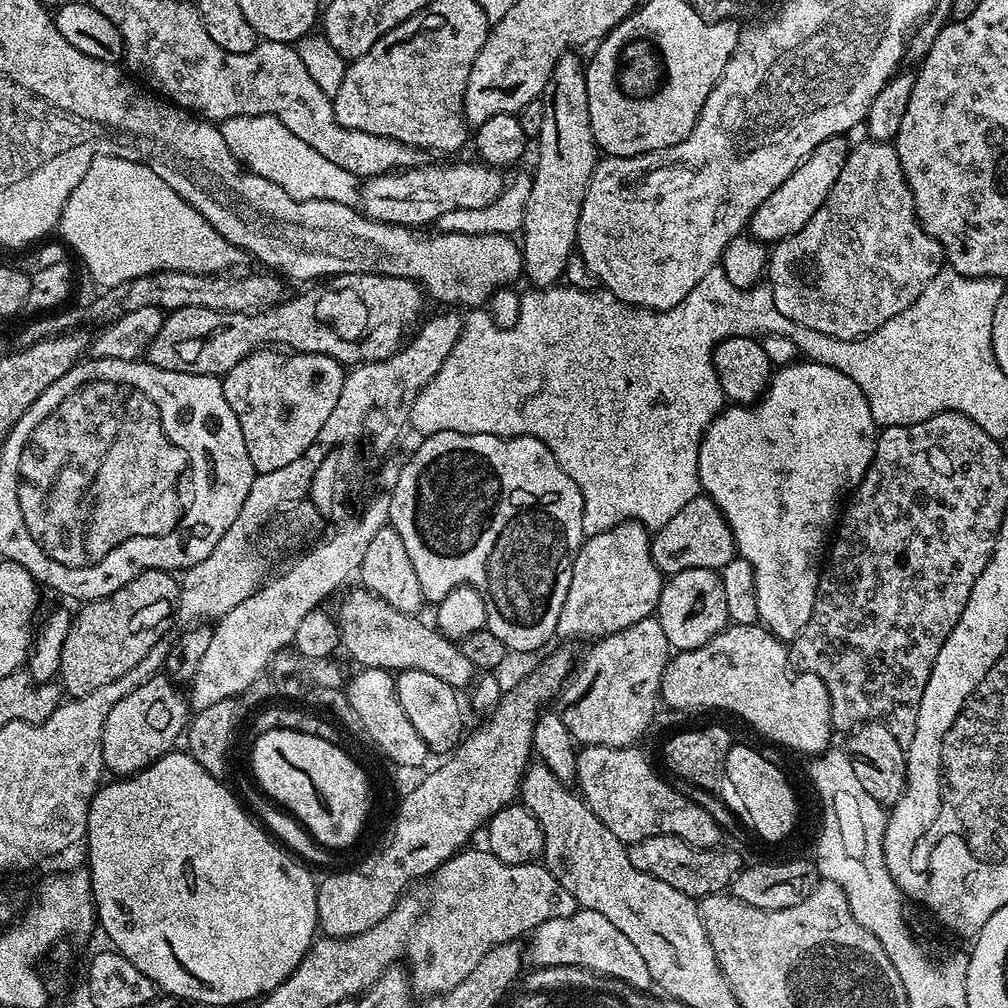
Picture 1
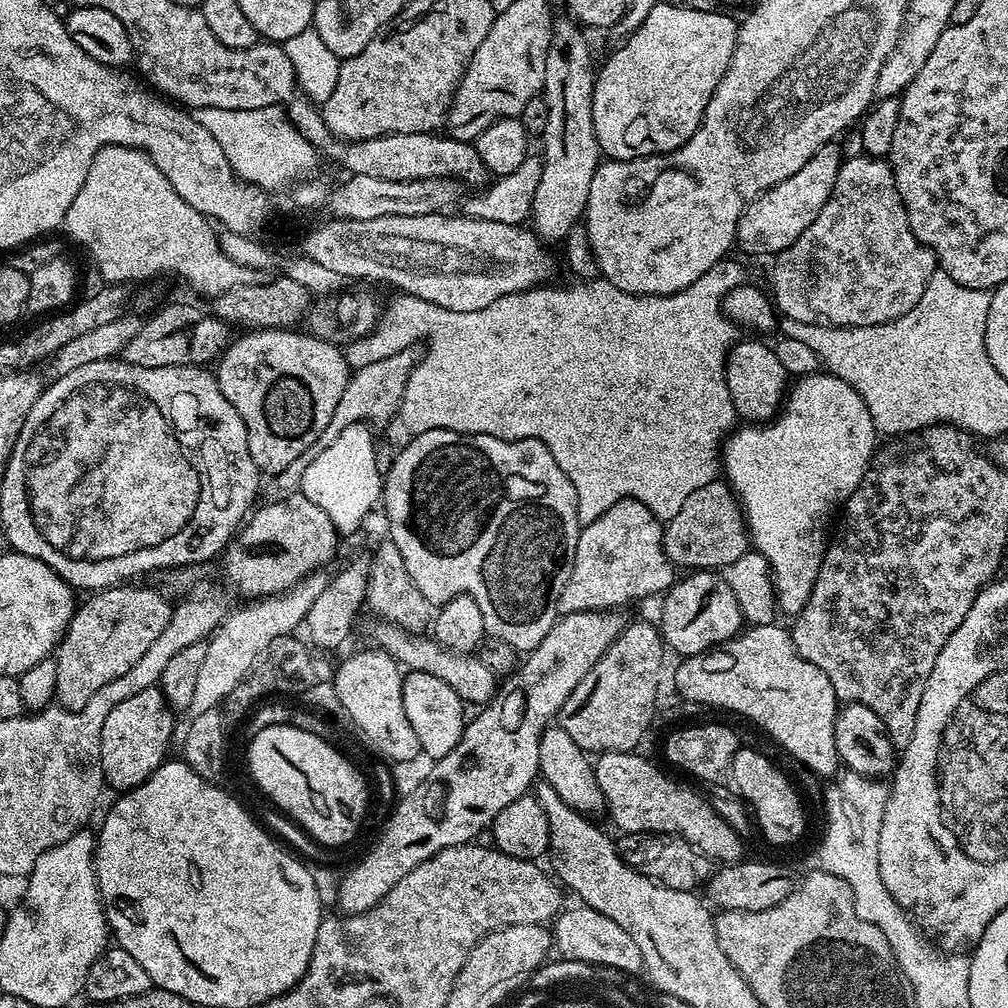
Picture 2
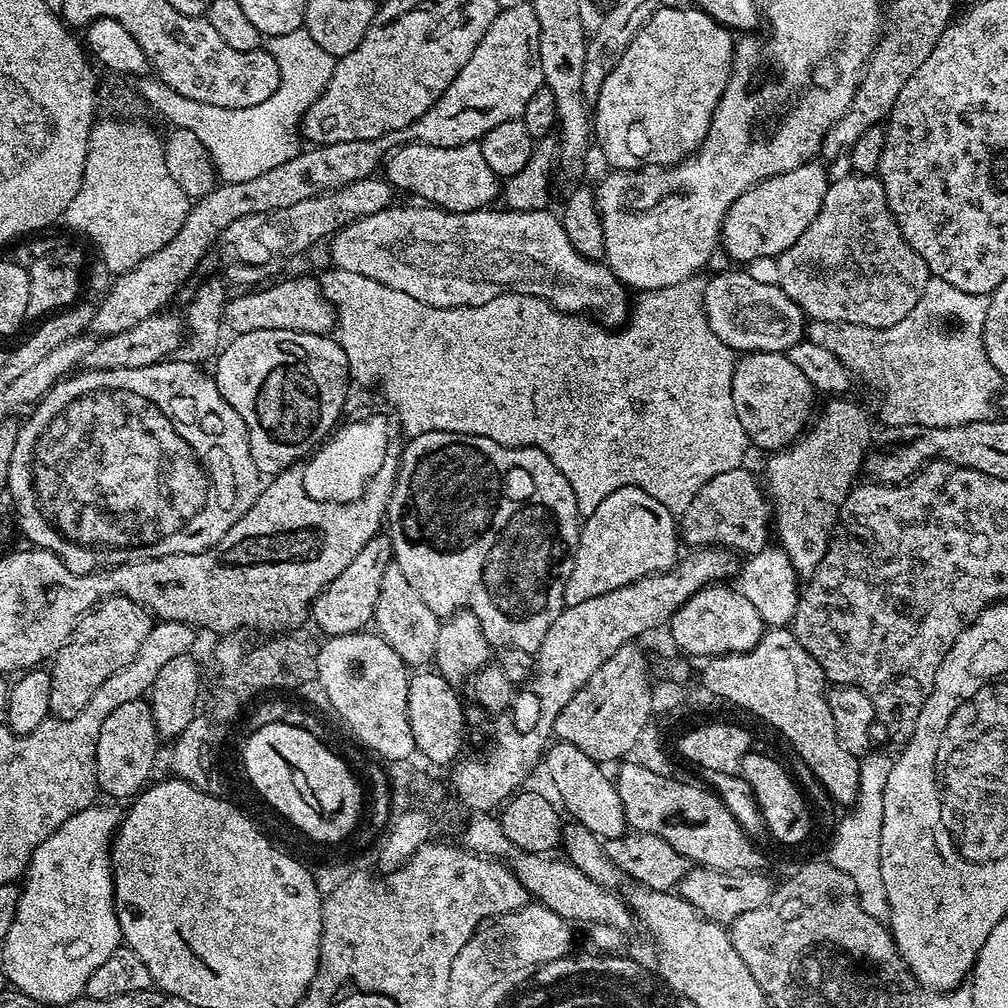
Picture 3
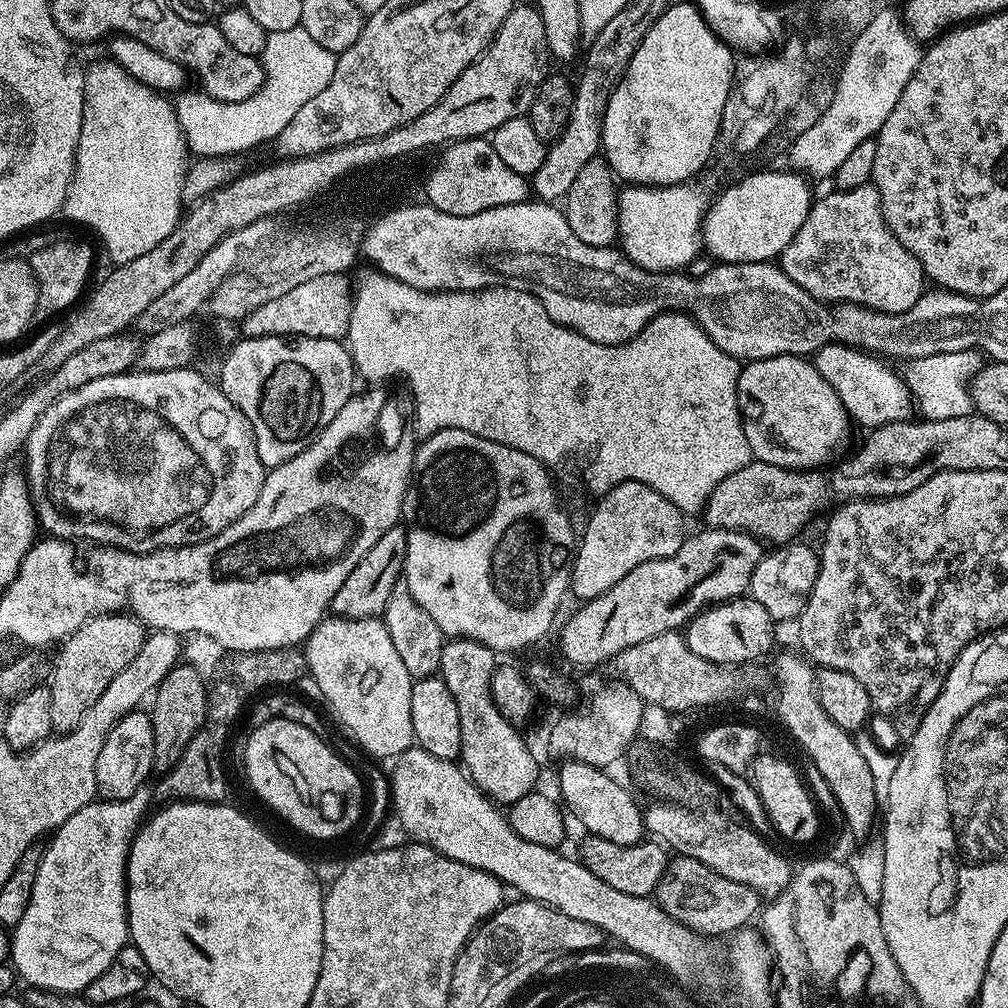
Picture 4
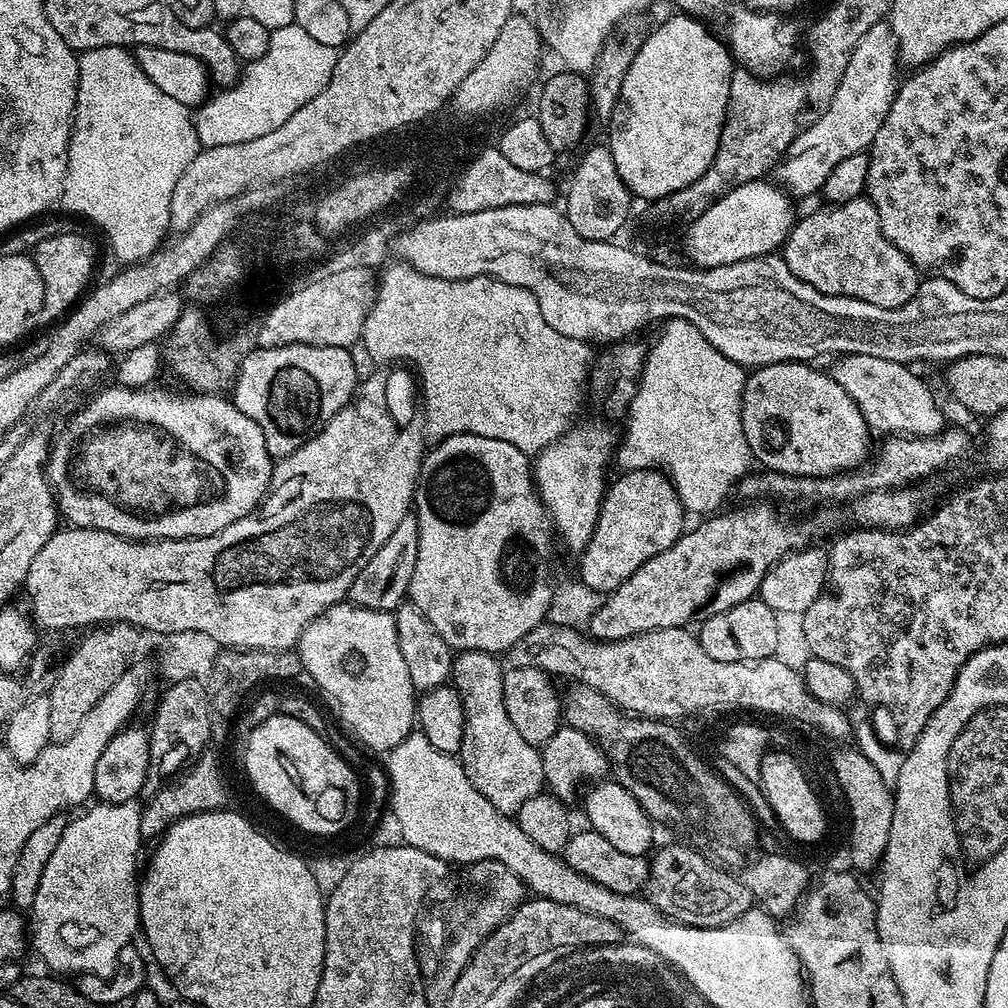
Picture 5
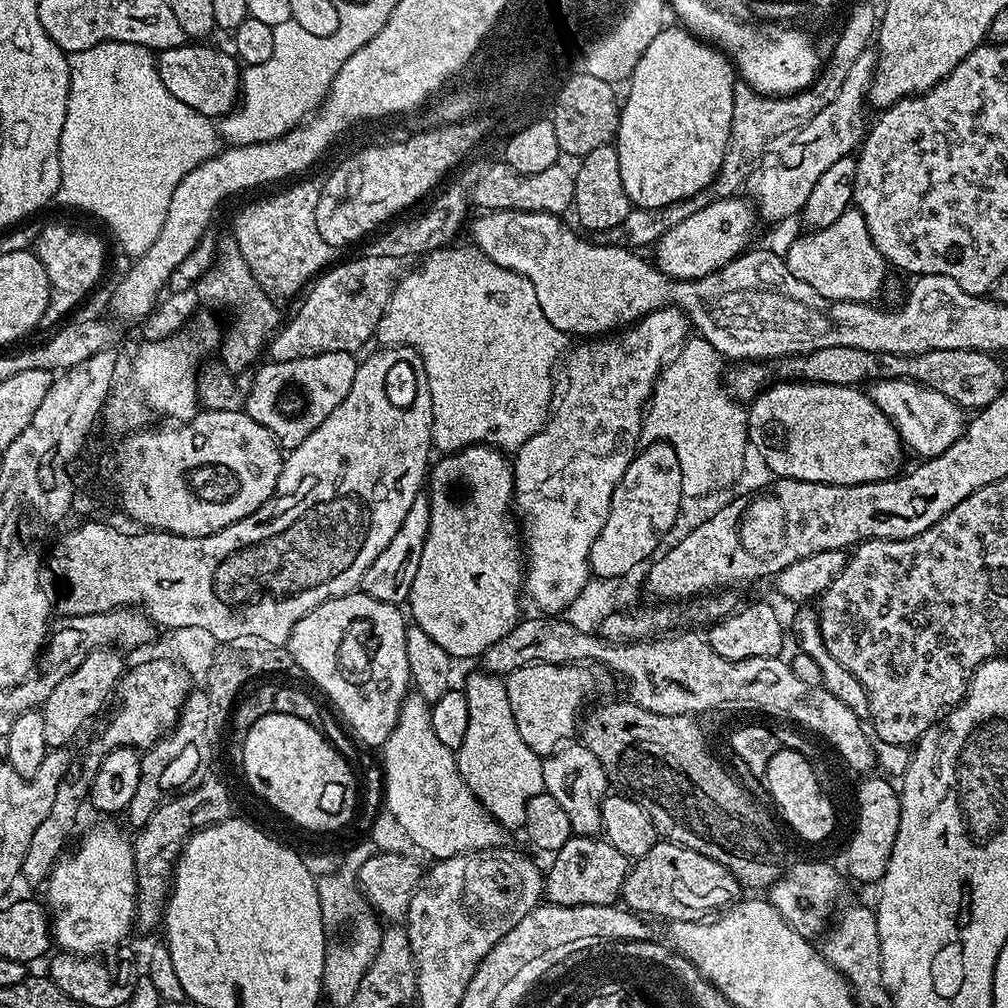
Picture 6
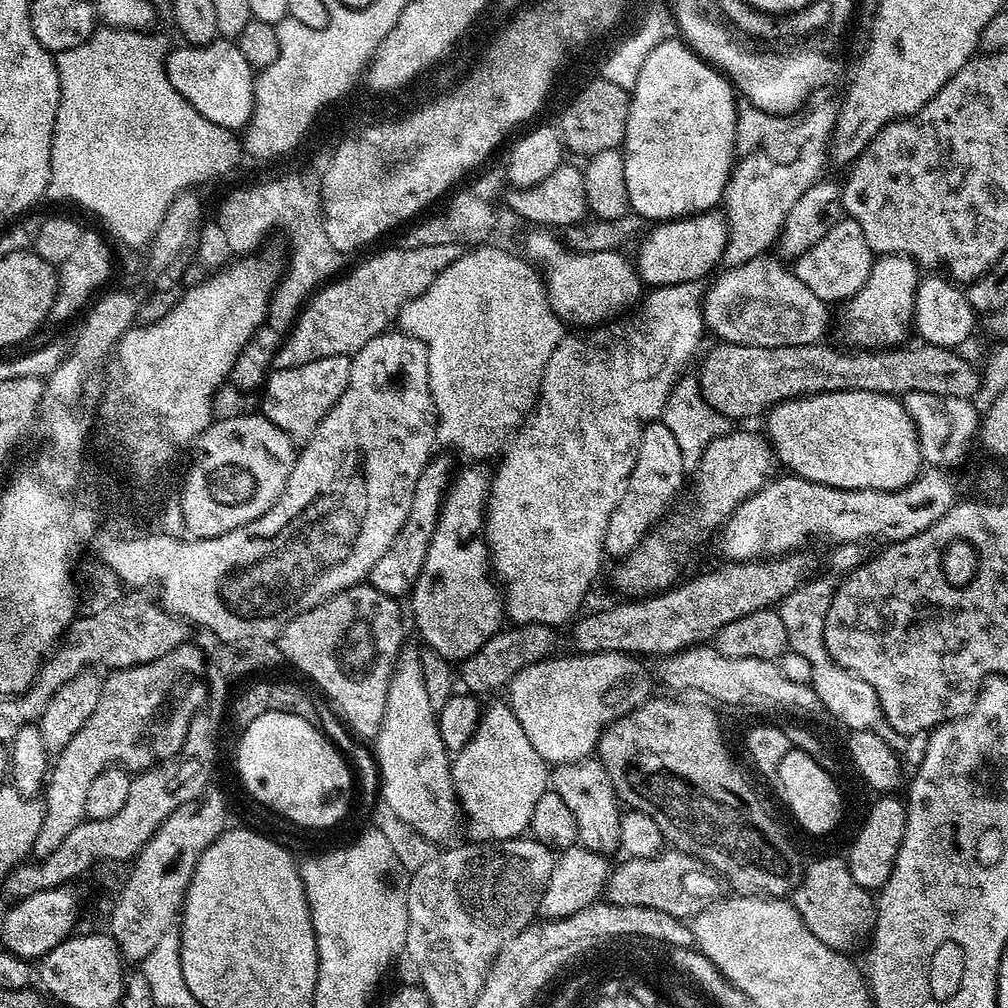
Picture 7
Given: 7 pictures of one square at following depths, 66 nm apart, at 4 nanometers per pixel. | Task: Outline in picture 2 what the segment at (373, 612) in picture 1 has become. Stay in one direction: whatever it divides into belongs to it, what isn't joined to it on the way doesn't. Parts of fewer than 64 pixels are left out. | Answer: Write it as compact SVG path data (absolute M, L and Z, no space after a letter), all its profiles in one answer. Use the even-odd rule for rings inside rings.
M383 618L375 621L368 628L368 636L373 645L381 652L392 657L397 664L403 666L408 672L421 672L422 674L434 674L438 678L447 680L453 690L464 701L465 705L483 706L492 701L498 689L498 678L494 670L486 667L486 662L480 660L476 654L456 654L451 657L452 665L448 668L450 653L447 648L440 647L434 638L424 634L409 634L398 625L392 624Z

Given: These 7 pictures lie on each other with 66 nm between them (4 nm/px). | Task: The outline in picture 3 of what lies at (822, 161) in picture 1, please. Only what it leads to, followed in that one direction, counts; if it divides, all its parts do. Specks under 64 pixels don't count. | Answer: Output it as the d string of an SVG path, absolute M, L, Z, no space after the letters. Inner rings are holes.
M816 163L799 164L794 170L766 178L743 192L730 206L724 219L724 229L720 231L723 251L725 248L736 260L764 260L767 256L781 256L787 248L794 246L794 242L802 238L806 226L810 226L814 218L818 218L818 210L822 210L822 198L826 198L826 190L830 183L827 170Z

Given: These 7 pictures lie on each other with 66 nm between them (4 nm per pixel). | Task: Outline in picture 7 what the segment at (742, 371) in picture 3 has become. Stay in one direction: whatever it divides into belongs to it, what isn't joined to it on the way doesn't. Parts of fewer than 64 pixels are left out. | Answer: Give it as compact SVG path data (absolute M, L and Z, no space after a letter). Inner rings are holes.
M821 392L815 396L781 400L767 409L767 416L770 443L777 461L785 464L791 475L801 476L811 484L893 492L910 486L925 463L916 424L905 410L903 399L884 392Z

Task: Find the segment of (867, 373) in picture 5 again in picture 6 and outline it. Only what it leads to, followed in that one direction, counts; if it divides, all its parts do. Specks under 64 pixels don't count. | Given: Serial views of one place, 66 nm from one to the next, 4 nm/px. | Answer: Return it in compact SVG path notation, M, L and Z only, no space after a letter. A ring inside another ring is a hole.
M882 380L871 385L872 401L896 425L901 441L909 449L917 452L917 457L927 458L942 454L952 445L953 440L963 437L966 427L966 412L955 404L946 394L938 394L938 390L930 390L915 380Z

